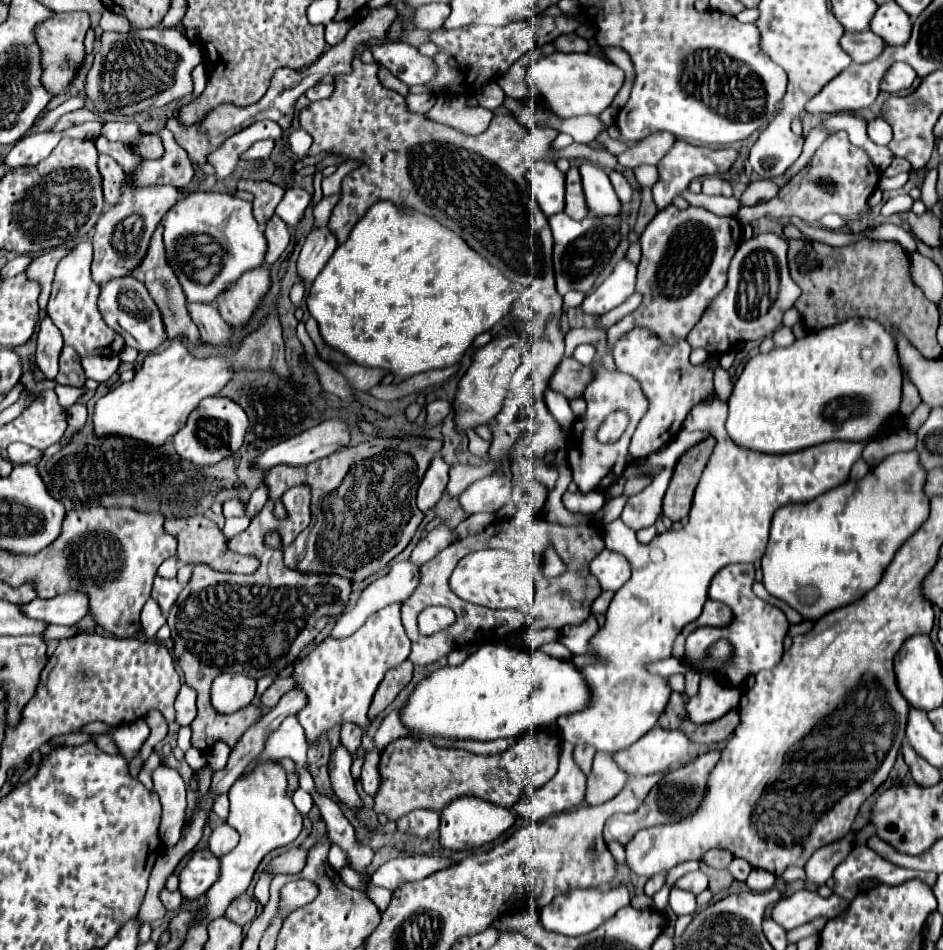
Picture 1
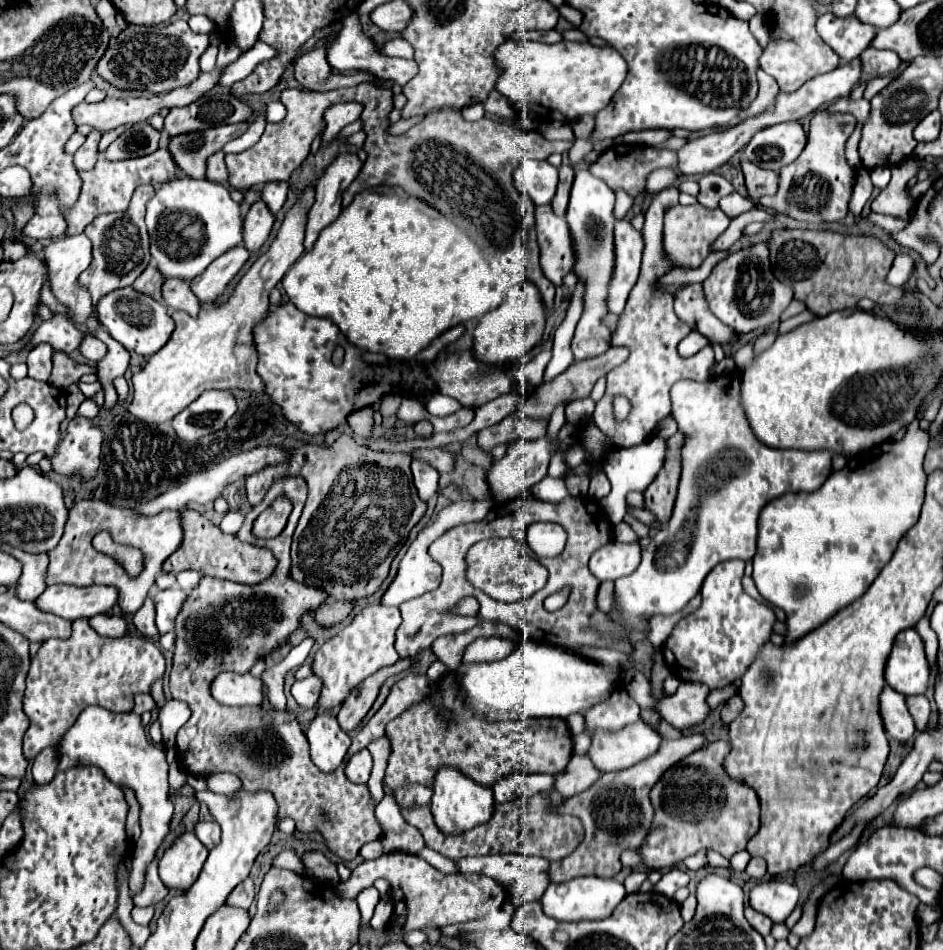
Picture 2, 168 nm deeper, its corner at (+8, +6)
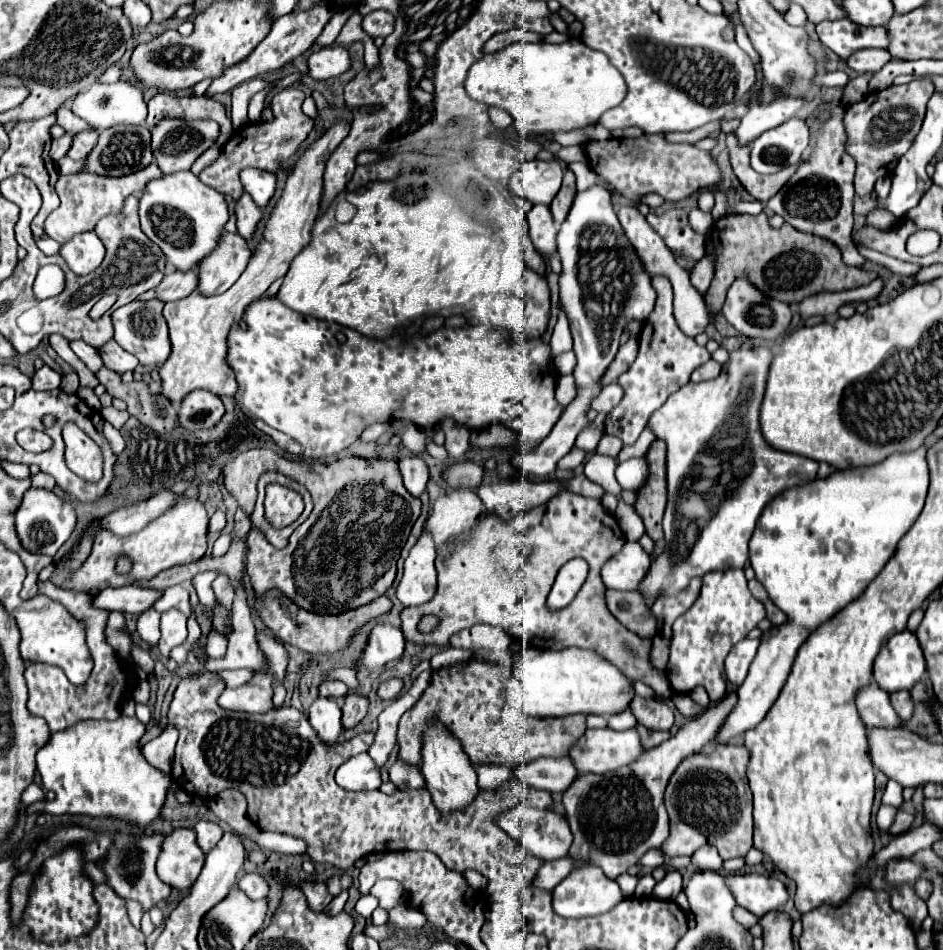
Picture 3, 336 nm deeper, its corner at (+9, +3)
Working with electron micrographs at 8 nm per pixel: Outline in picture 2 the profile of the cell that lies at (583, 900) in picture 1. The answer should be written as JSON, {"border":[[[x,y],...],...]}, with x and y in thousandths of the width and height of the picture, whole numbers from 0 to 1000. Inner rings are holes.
{"border":[[[612,923],[599,929],[584,929],[574,944],[574,955],[580,965],[591,969],[618,969],[618,967],[642,967],[650,961],[652,953],[663,944],[663,934],[652,925],[639,923]]]}

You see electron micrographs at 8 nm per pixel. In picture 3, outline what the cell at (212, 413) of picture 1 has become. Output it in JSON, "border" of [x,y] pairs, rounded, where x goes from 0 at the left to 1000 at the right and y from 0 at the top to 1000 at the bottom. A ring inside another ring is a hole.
{"border":[[[206,411],[191,423],[189,442],[197,453],[216,453],[231,446],[238,438],[235,421],[218,411]]]}

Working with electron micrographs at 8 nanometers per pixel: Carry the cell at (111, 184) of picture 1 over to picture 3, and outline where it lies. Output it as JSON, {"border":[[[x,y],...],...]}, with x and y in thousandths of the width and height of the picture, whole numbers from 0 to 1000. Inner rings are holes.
{"border":[[[87,137],[87,139],[83,139],[78,143],[78,147],[76,147],[76,154],[74,154],[74,158],[72,158],[70,164],[76,166],[76,168],[91,166],[91,160],[95,160],[95,156],[100,156],[102,147],[104,147],[104,139],[100,139],[100,137]]]}

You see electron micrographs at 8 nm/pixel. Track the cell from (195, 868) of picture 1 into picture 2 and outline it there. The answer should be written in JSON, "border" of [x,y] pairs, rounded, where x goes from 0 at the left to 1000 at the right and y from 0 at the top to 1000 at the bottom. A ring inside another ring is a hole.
{"border":[[[192,879],[169,904],[169,923],[179,936],[198,936],[211,923],[220,892],[205,879]]]}

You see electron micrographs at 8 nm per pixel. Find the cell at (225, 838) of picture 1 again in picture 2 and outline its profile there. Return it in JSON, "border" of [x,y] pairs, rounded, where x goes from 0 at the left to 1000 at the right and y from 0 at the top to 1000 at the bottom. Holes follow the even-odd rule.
{"border":[[[211,864],[207,868],[207,879],[220,894],[226,894],[234,883],[234,873],[228,864]]]}

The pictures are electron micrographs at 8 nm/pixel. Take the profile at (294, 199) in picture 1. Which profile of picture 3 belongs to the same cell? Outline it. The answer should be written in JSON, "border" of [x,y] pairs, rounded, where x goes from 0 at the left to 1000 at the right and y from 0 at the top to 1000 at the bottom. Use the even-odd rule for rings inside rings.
{"border":[[[259,177],[255,181],[255,192],[276,219],[284,215],[284,211],[293,200],[293,185],[288,181],[274,179],[274,177]]]}

